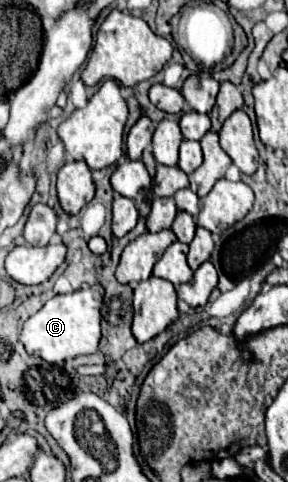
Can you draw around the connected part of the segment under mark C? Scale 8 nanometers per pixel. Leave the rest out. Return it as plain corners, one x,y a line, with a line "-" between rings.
102,286
74,290
70,294
56,294
50,298
36,314
32,314
22,328
20,342
26,352
38,356
50,364
60,364
68,358
76,358
82,354
94,354
100,342
100,306
104,298

